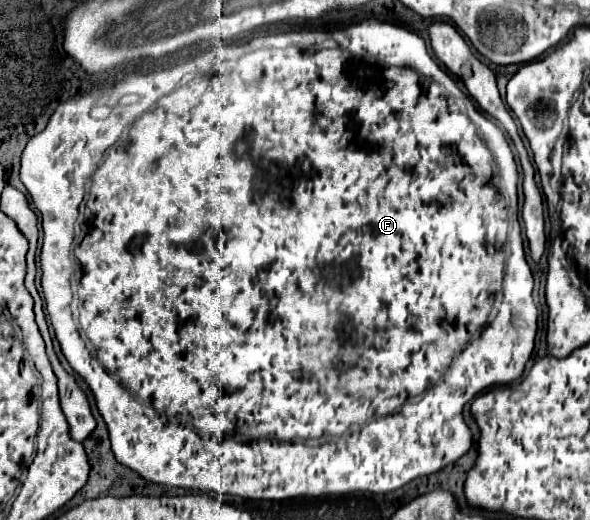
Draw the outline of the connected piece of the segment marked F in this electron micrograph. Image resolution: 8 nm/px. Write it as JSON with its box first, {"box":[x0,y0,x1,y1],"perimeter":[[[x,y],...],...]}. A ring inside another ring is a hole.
{"box":[21,19,537,501],"perimeter":[[[365,19],[361,23],[347,27],[347,29],[335,29],[335,31],[331,31],[331,35],[327,31],[321,31],[321,35],[315,33],[315,35],[311,35],[311,43],[305,45],[305,47],[297,47],[297,45],[288,47],[288,43],[290,45],[290,32],[255,36],[246,44],[239,45],[230,44],[230,39],[216,39],[213,43],[198,43],[198,50],[201,50],[202,53],[197,61],[191,61],[191,63],[199,63],[199,71],[193,77],[191,77],[191,67],[189,67],[189,73],[183,75],[183,71],[185,71],[183,65],[175,65],[171,69],[161,69],[161,71],[153,71],[153,73],[129,73],[121,81],[117,81],[115,85],[107,85],[107,87],[95,85],[87,93],[79,93],[79,95],[75,95],[75,99],[67,99],[65,103],[61,103],[55,109],[55,113],[51,115],[47,127],[41,133],[33,135],[27,143],[25,151],[23,151],[21,181],[31,195],[35,209],[41,211],[41,225],[43,225],[43,233],[45,233],[43,247],[41,247],[41,271],[43,271],[41,287],[43,287],[47,311],[49,311],[49,317],[51,317],[51,325],[53,325],[55,335],[61,343],[61,351],[63,351],[67,363],[73,367],[73,371],[87,383],[87,387],[95,395],[97,409],[99,409],[103,421],[107,423],[107,431],[109,431],[111,449],[115,453],[115,459],[119,463],[127,465],[129,469],[137,471],[143,479],[147,479],[151,483],[161,483],[161,485],[169,485],[169,487],[183,487],[183,489],[199,489],[201,493],[237,495],[237,497],[253,499],[253,501],[283,501],[283,499],[295,499],[295,497],[347,495],[347,493],[355,493],[355,491],[389,493],[389,491],[395,491],[395,489],[407,485],[409,481],[413,481],[417,477],[437,473],[443,467],[455,463],[461,455],[465,455],[471,447],[471,431],[465,425],[463,413],[461,413],[465,403],[469,403],[477,393],[481,393],[481,391],[485,391],[493,385],[509,385],[509,383],[517,381],[523,375],[525,363],[531,357],[533,341],[535,341],[535,333],[537,333],[537,307],[535,307],[533,297],[531,297],[533,275],[531,275],[530,266],[527,265],[518,219],[517,184],[519,173],[517,173],[517,165],[515,159],[513,159],[511,147],[505,139],[505,133],[501,131],[499,125],[495,125],[493,121],[490,121],[478,110],[471,97],[463,93],[457,87],[456,81],[453,81],[437,65],[437,61],[429,55],[425,41],[419,35],[415,35],[415,33],[403,29],[403,27],[397,27],[393,23],[377,21],[377,19]],[[333,33],[337,33],[335,35],[337,39],[331,37]],[[343,37],[345,37],[345,41],[355,39],[355,45],[359,45],[357,41],[363,39],[361,45],[365,45],[365,47],[361,47],[359,51],[347,49],[347,47],[341,45]],[[97,107],[105,107],[103,115],[97,113]],[[141,115],[143,115],[143,119],[155,119],[155,115],[157,115],[157,133],[147,135],[147,139],[135,139],[135,131],[139,131],[139,117]],[[89,165],[93,169],[97,165],[99,167],[93,172],[89,171]],[[257,439],[267,439],[267,441],[273,441],[273,443],[251,443],[251,441],[257,441]]]}

